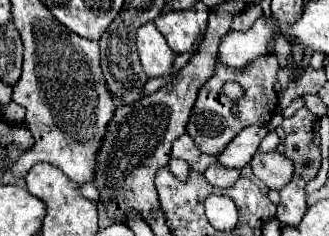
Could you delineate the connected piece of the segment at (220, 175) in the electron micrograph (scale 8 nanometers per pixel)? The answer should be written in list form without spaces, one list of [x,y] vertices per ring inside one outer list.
[[[212,164],[206,172],[204,172],[206,180],[212,186],[220,186],[220,188],[228,188],[232,186],[238,178],[240,178],[240,170],[232,170],[232,168],[224,168],[220,164]]]

